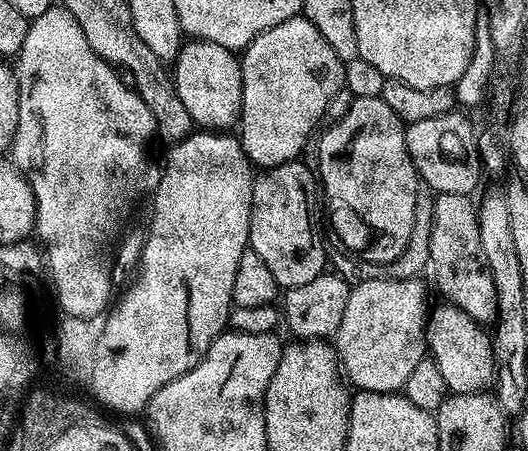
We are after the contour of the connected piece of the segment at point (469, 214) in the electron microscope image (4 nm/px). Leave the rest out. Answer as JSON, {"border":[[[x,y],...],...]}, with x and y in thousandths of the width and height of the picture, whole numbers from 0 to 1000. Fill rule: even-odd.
{"border":[[[830,430],[822,439],[822,503],[814,525],[814,585],[822,625],[843,667],[867,681],[896,714],[934,716],[939,654],[928,601],[917,594],[902,448],[886,430]]]}

